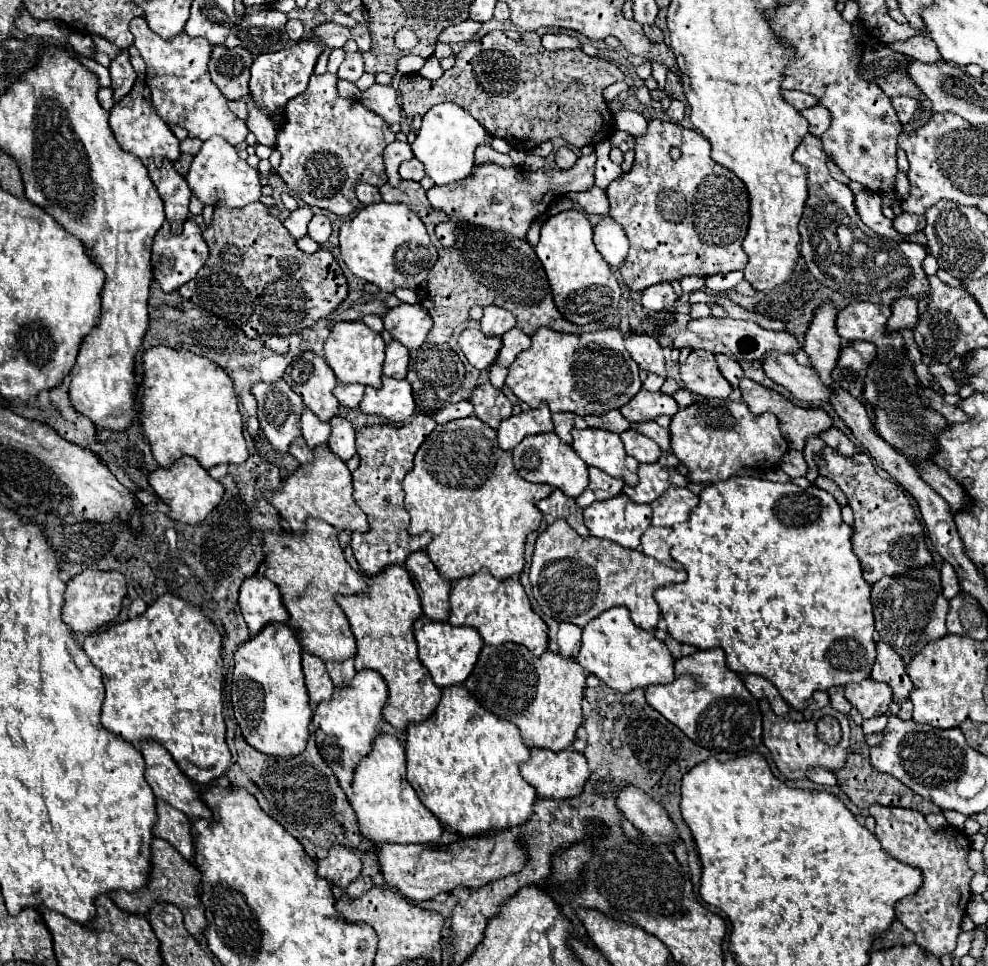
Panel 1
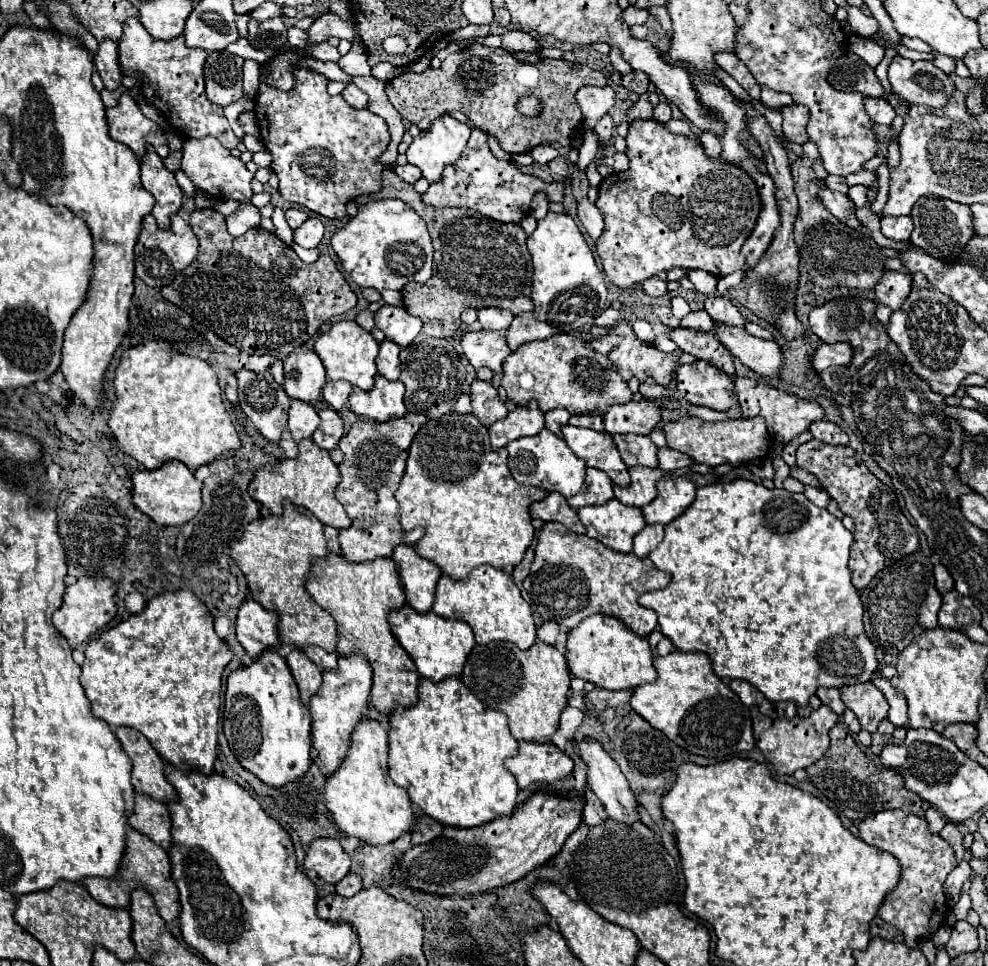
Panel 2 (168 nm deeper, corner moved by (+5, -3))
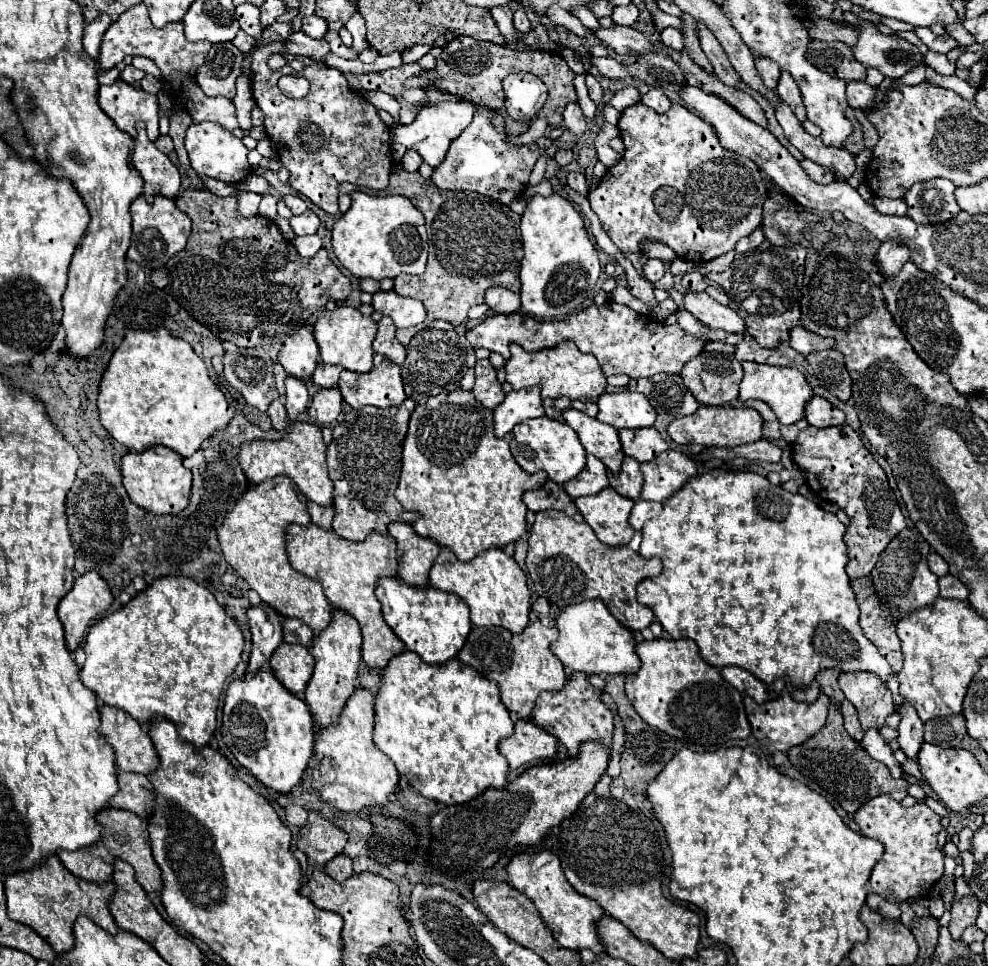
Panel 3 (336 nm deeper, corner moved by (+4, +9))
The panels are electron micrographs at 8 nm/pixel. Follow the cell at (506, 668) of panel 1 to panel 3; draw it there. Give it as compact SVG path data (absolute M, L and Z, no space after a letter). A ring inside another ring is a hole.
M530 622L522 634L512 634L510 630L496 626L472 626L472 632L458 658L464 664L470 664L480 676L498 684L502 702L508 712L516 712L520 720L530 720L532 708L540 692L558 692L558 688L564 688L566 684L564 666L550 652L550 644L556 640L558 630L552 626L544 626L542 622Z

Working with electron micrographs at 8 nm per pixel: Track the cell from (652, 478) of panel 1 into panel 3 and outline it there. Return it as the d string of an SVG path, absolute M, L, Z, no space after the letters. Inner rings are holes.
M624 458L622 470L618 474L610 474L610 486L630 498L630 500L638 500L640 492L642 492L642 484L644 484L644 476L640 472L640 462L634 458Z

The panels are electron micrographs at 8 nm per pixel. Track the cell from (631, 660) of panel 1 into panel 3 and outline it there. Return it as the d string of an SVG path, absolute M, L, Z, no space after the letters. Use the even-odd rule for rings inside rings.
M586 600L582 604L568 606L556 618L556 628L560 640L552 644L552 652L560 662L582 674L632 674L640 668L640 656L636 654L636 640L630 630L626 630L614 616L608 612L602 600Z

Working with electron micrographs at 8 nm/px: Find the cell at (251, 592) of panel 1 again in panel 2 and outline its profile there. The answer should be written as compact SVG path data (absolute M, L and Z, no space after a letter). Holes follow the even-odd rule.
M245 600L241 604L237 616L237 640L253 660L279 644L277 620L275 612L267 612L255 600Z

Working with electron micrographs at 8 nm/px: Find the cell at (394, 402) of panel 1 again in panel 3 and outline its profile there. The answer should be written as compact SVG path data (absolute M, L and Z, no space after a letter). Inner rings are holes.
M376 354L374 368L368 374L354 374L344 370L338 382L342 398L352 408L360 410L366 404L386 408L398 406L406 400L400 366Z

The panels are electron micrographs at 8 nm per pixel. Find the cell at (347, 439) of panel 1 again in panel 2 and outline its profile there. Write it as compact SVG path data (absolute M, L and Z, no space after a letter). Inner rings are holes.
M329 406L319 410L319 418L321 418L321 422L319 422L317 430L313 432L311 440L315 440L315 444L323 450L333 450L343 436L343 420L341 420L339 412Z

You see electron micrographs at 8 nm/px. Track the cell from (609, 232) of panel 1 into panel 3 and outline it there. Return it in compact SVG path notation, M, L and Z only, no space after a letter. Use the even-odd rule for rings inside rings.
M570 172L570 174L566 176L566 182L568 182L568 186L574 188L582 198L588 198L590 188L588 188L588 182L586 182L584 174L580 174L580 172Z

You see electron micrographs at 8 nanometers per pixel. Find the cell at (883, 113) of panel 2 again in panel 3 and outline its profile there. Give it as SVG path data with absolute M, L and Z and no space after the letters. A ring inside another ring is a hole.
M848 82L846 88L848 94L848 104L852 108L860 108L860 110L870 110L874 108L876 102L876 88L872 88L866 82Z

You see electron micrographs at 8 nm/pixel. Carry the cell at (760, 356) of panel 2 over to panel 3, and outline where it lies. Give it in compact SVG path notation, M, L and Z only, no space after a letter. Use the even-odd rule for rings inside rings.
M706 292L686 294L684 304L688 312L692 312L698 320L702 320L710 328L720 328L728 334L744 334L744 336L748 334L744 318L738 316L738 312L734 312L732 308L710 298Z

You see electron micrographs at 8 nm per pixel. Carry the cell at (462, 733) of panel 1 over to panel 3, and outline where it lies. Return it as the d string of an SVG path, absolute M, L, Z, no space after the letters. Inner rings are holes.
M406 650L394 656L382 672L374 744L428 800L454 806L482 796L488 788L502 790L508 782L508 762L498 752L498 744L512 732L514 724L500 700L498 686L480 678L458 658L430 666L416 652Z

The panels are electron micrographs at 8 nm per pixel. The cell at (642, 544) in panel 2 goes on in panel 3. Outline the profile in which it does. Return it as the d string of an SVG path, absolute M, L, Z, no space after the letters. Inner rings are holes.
M636 500L636 506L632 508L632 514L630 514L628 522L630 522L630 526L634 530L642 530L646 520L658 516L658 512L662 512L662 504L658 504L658 502L646 502L646 500Z

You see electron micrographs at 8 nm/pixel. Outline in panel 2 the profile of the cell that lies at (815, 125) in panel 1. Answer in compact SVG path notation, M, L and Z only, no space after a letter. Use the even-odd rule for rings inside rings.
M789 104L783 108L783 132L791 142L805 144L807 138L807 120L809 120L809 110L801 104Z

